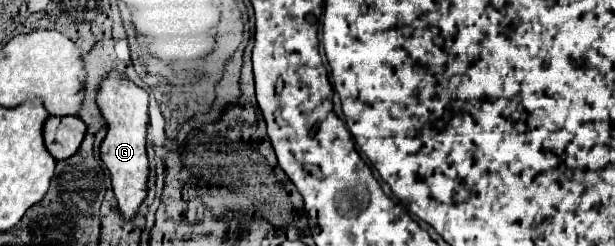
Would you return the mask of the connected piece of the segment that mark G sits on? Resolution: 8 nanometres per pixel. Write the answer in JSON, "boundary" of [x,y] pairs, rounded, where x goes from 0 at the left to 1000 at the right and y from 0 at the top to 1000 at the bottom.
{"boundary":[[[169,317],[159,374],[159,439],[176,496],[176,545],[163,593],[163,634],[179,691],[182,772],[189,789],[195,870],[202,894],[215,894],[241,789],[244,659],[237,626],[237,520],[241,520],[241,382],[205,317]]]}

